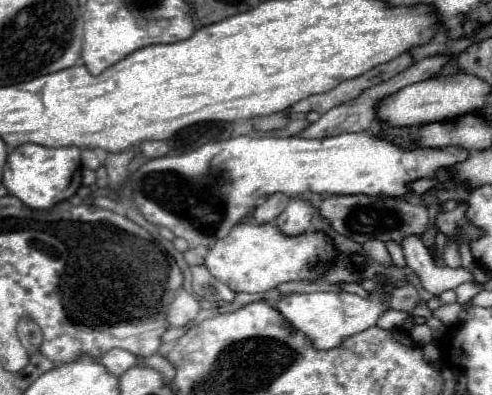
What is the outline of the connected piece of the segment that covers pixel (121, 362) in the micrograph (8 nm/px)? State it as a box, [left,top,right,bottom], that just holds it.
[99,350,135,376]

